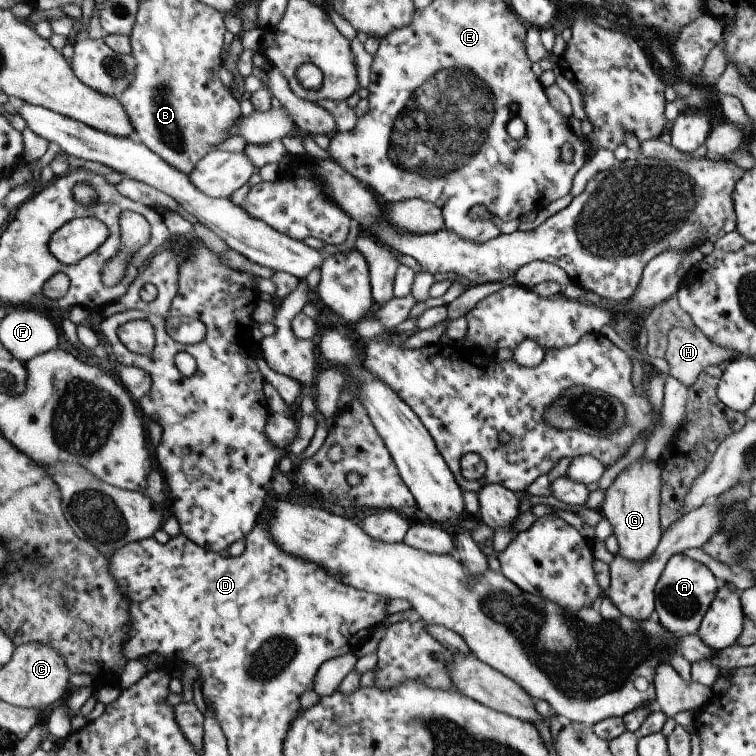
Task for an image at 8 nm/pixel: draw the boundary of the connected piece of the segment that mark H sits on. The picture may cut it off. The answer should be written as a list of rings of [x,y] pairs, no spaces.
[[[690,324],[685,328],[672,328],[668,332],[666,351],[662,358],[665,359],[665,362],[667,362],[669,366],[668,374],[676,378],[682,385],[688,387],[697,380],[699,372],[701,372],[705,366],[717,366],[724,360],[729,362],[729,360],[737,358],[737,353],[715,346],[710,340],[707,340],[707,337],[699,329],[695,328],[693,324]]]

